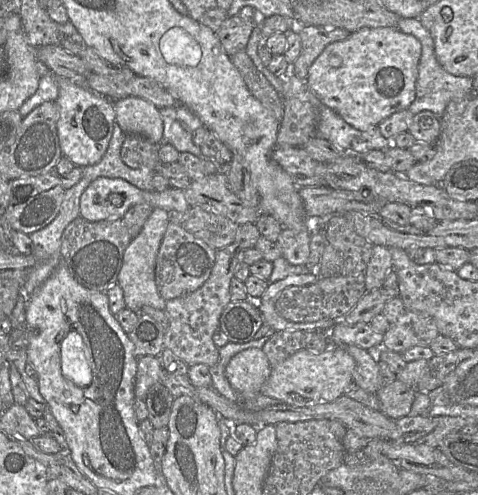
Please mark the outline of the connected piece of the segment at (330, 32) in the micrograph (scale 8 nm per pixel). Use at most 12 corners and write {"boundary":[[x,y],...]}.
{"boundary":[[300,26],[301,52],[290,72],[306,78],[324,48],[350,32],[334,26]]}

